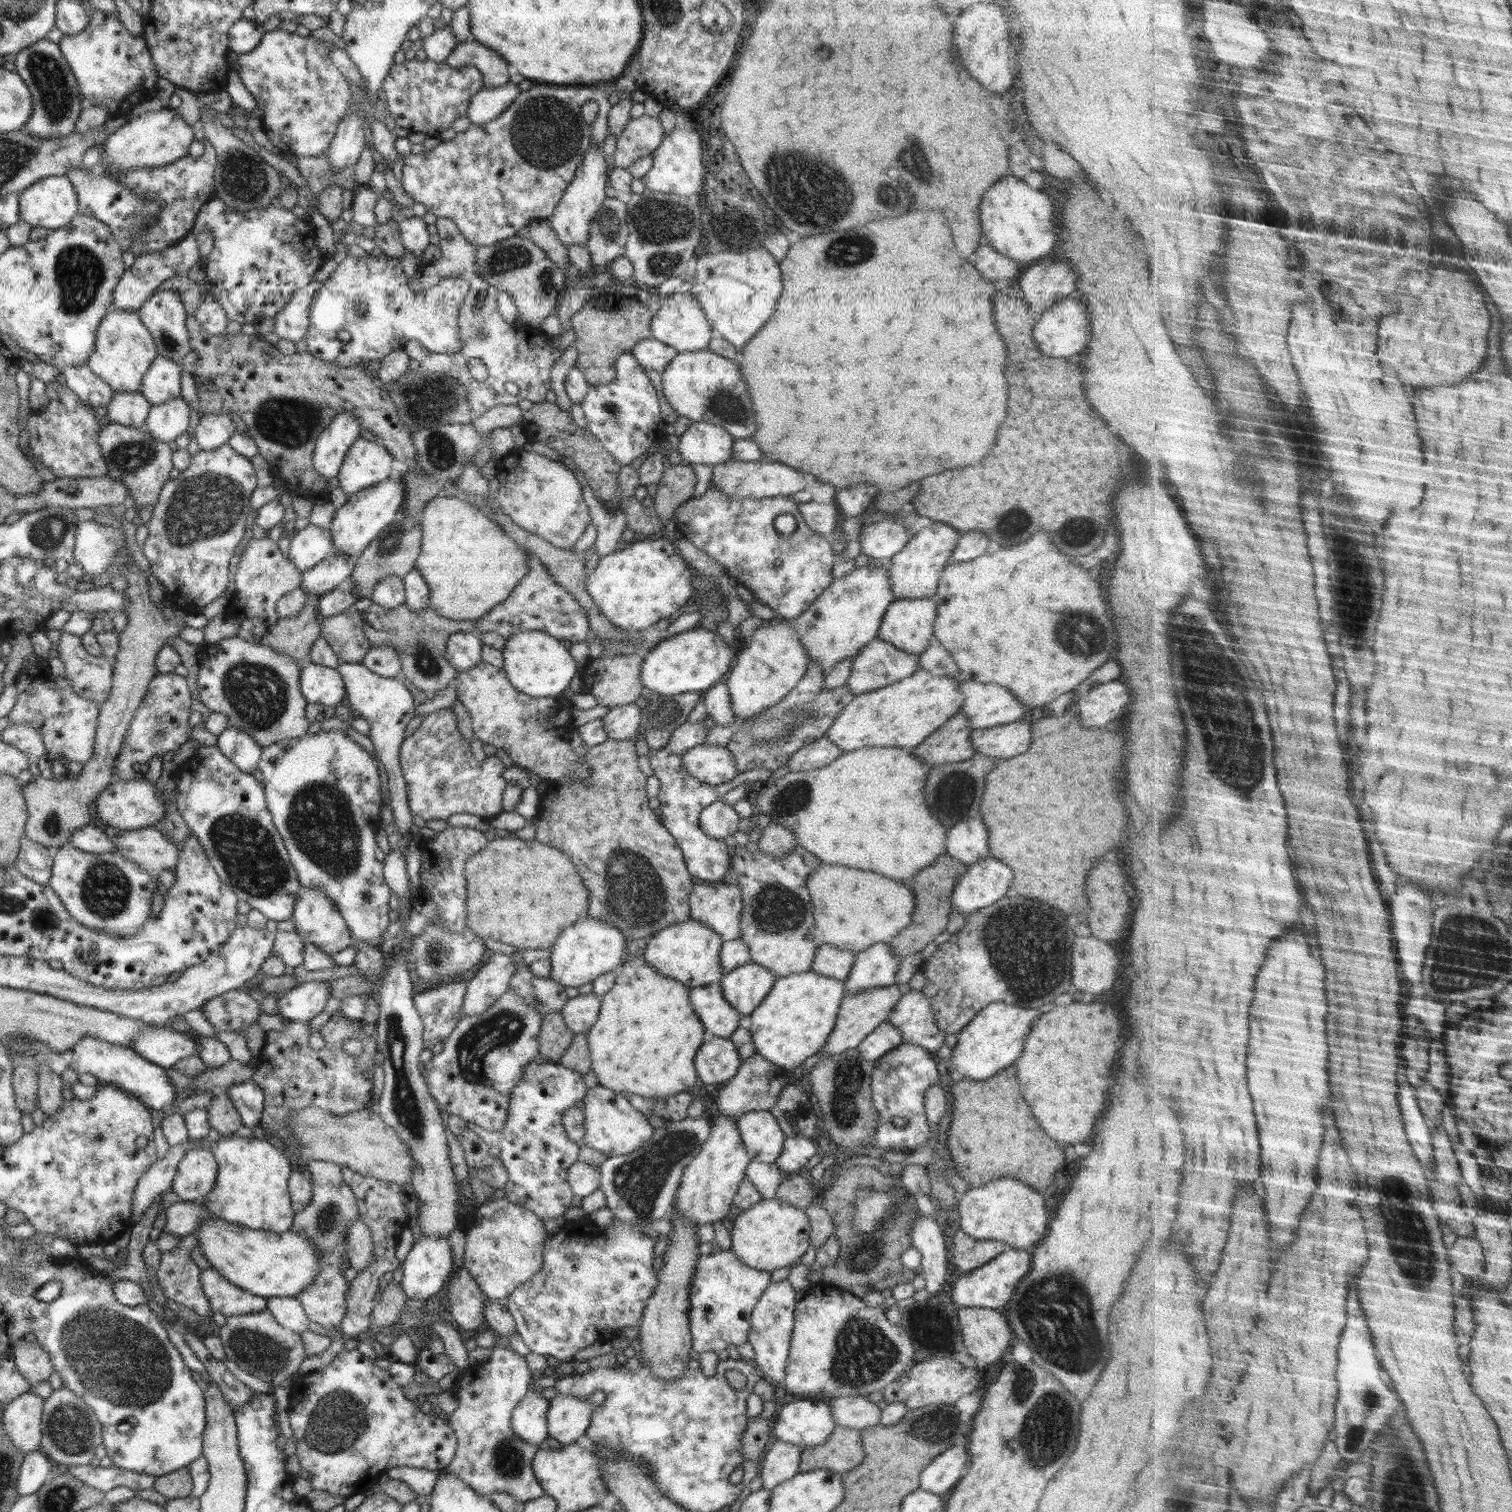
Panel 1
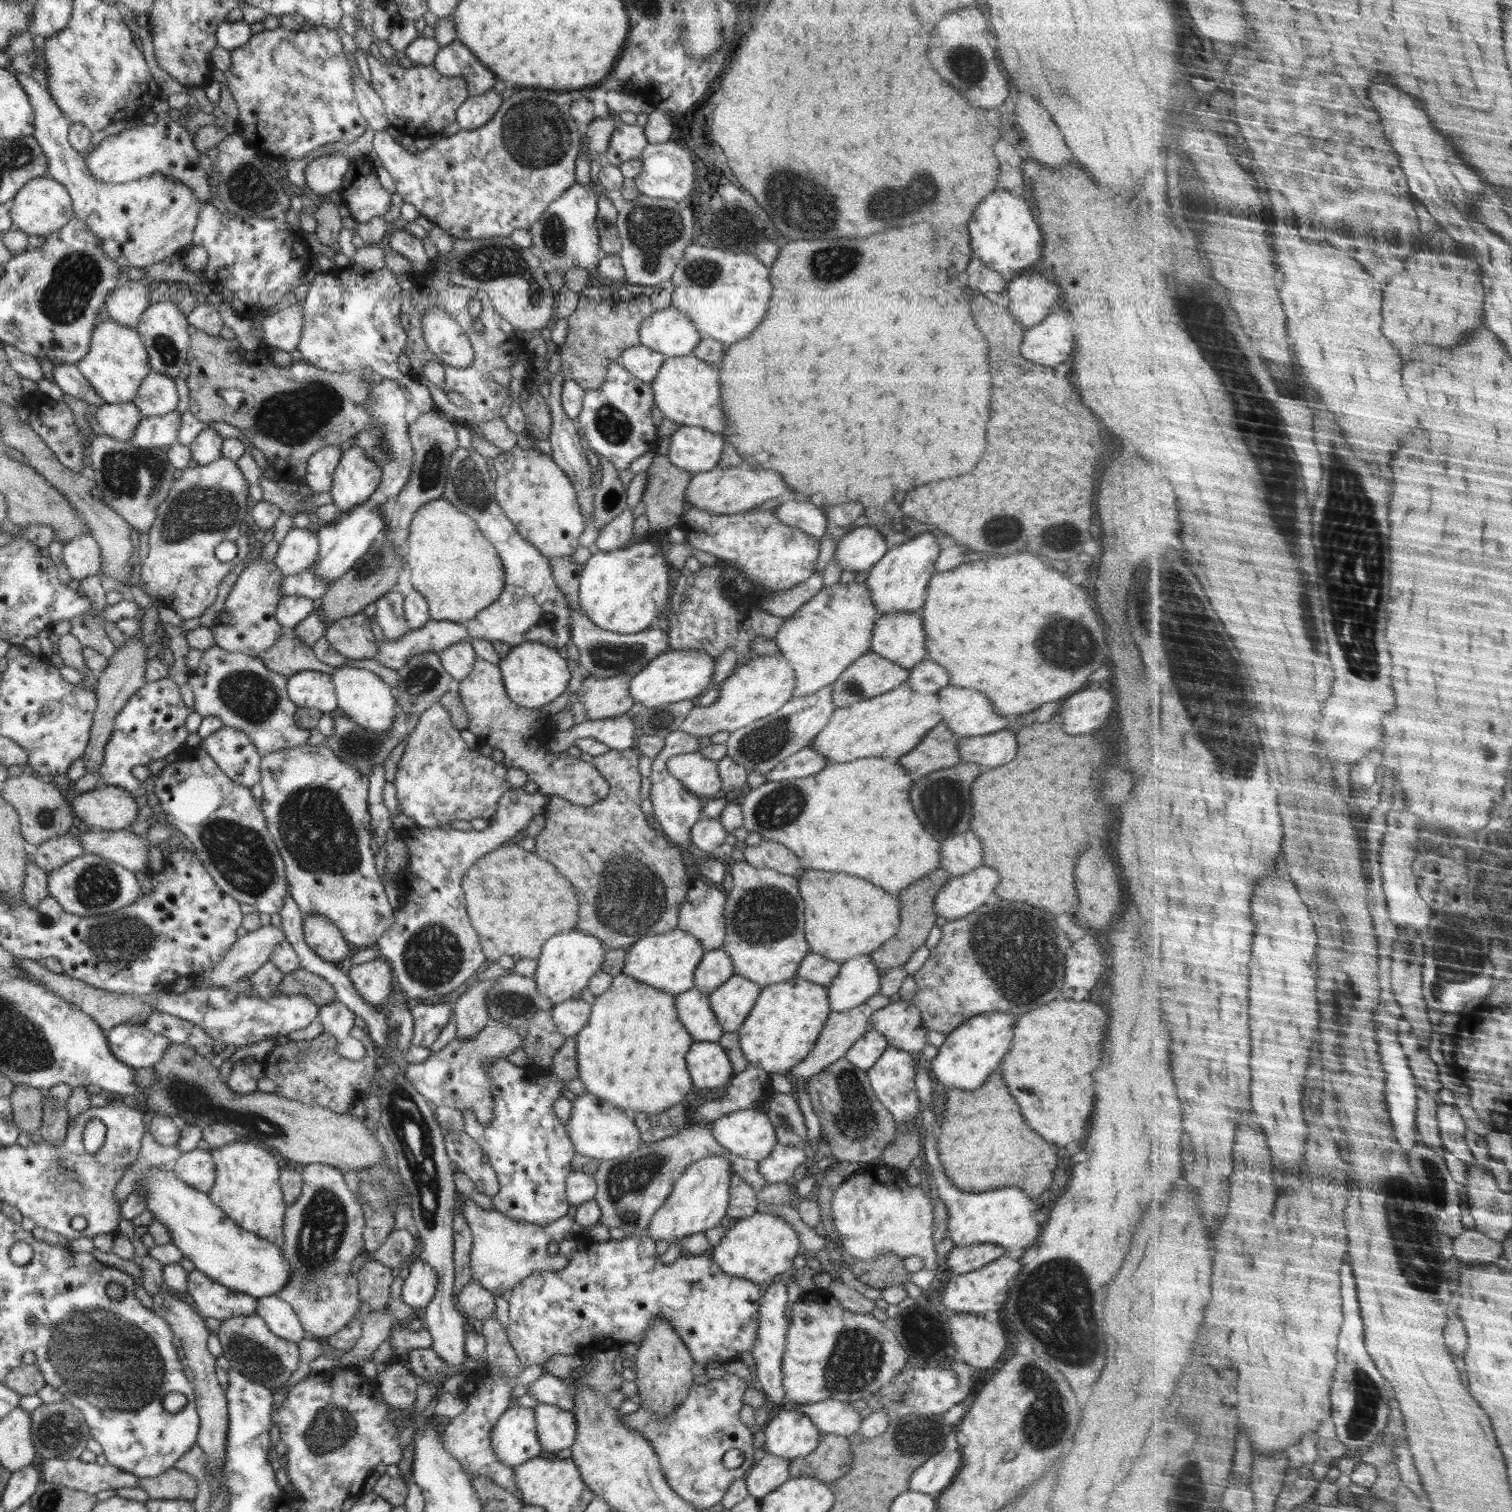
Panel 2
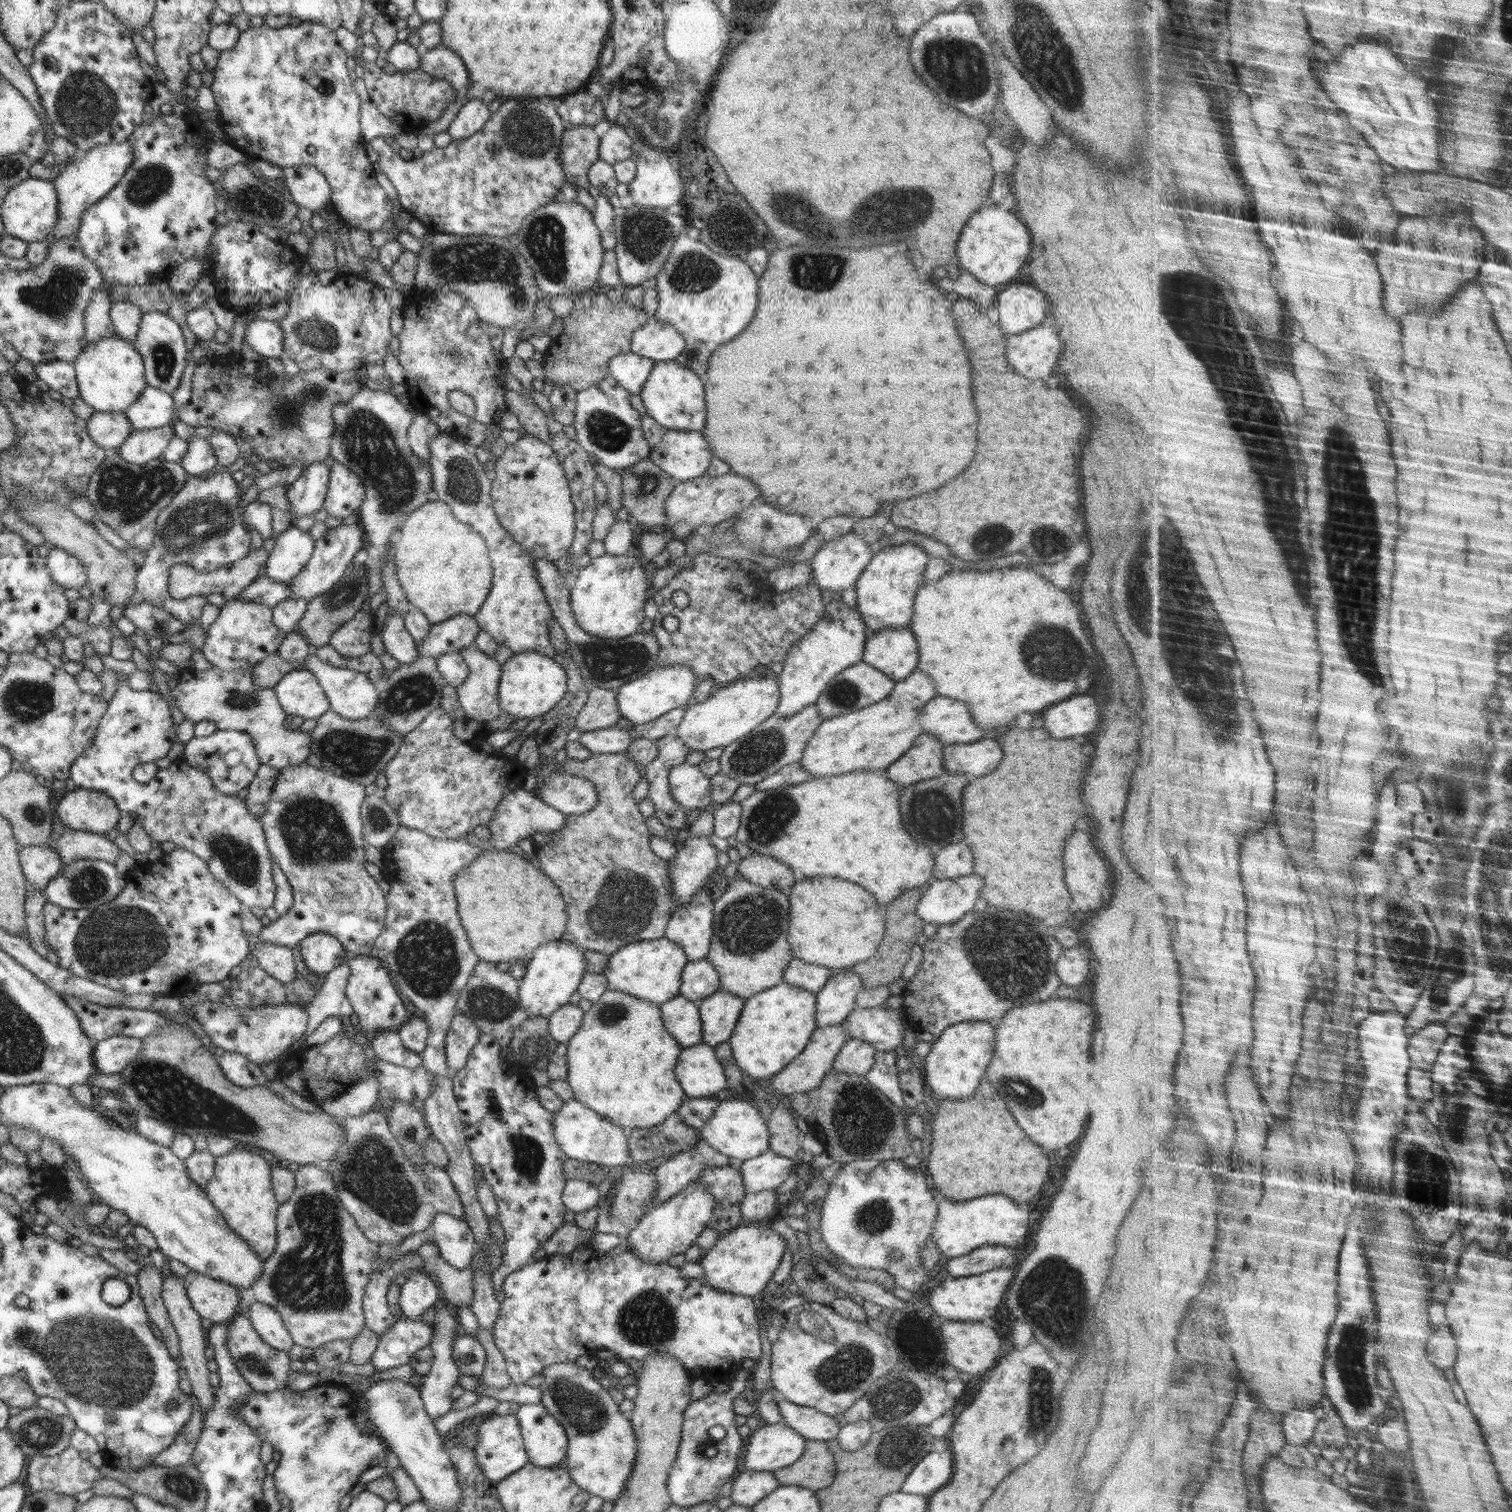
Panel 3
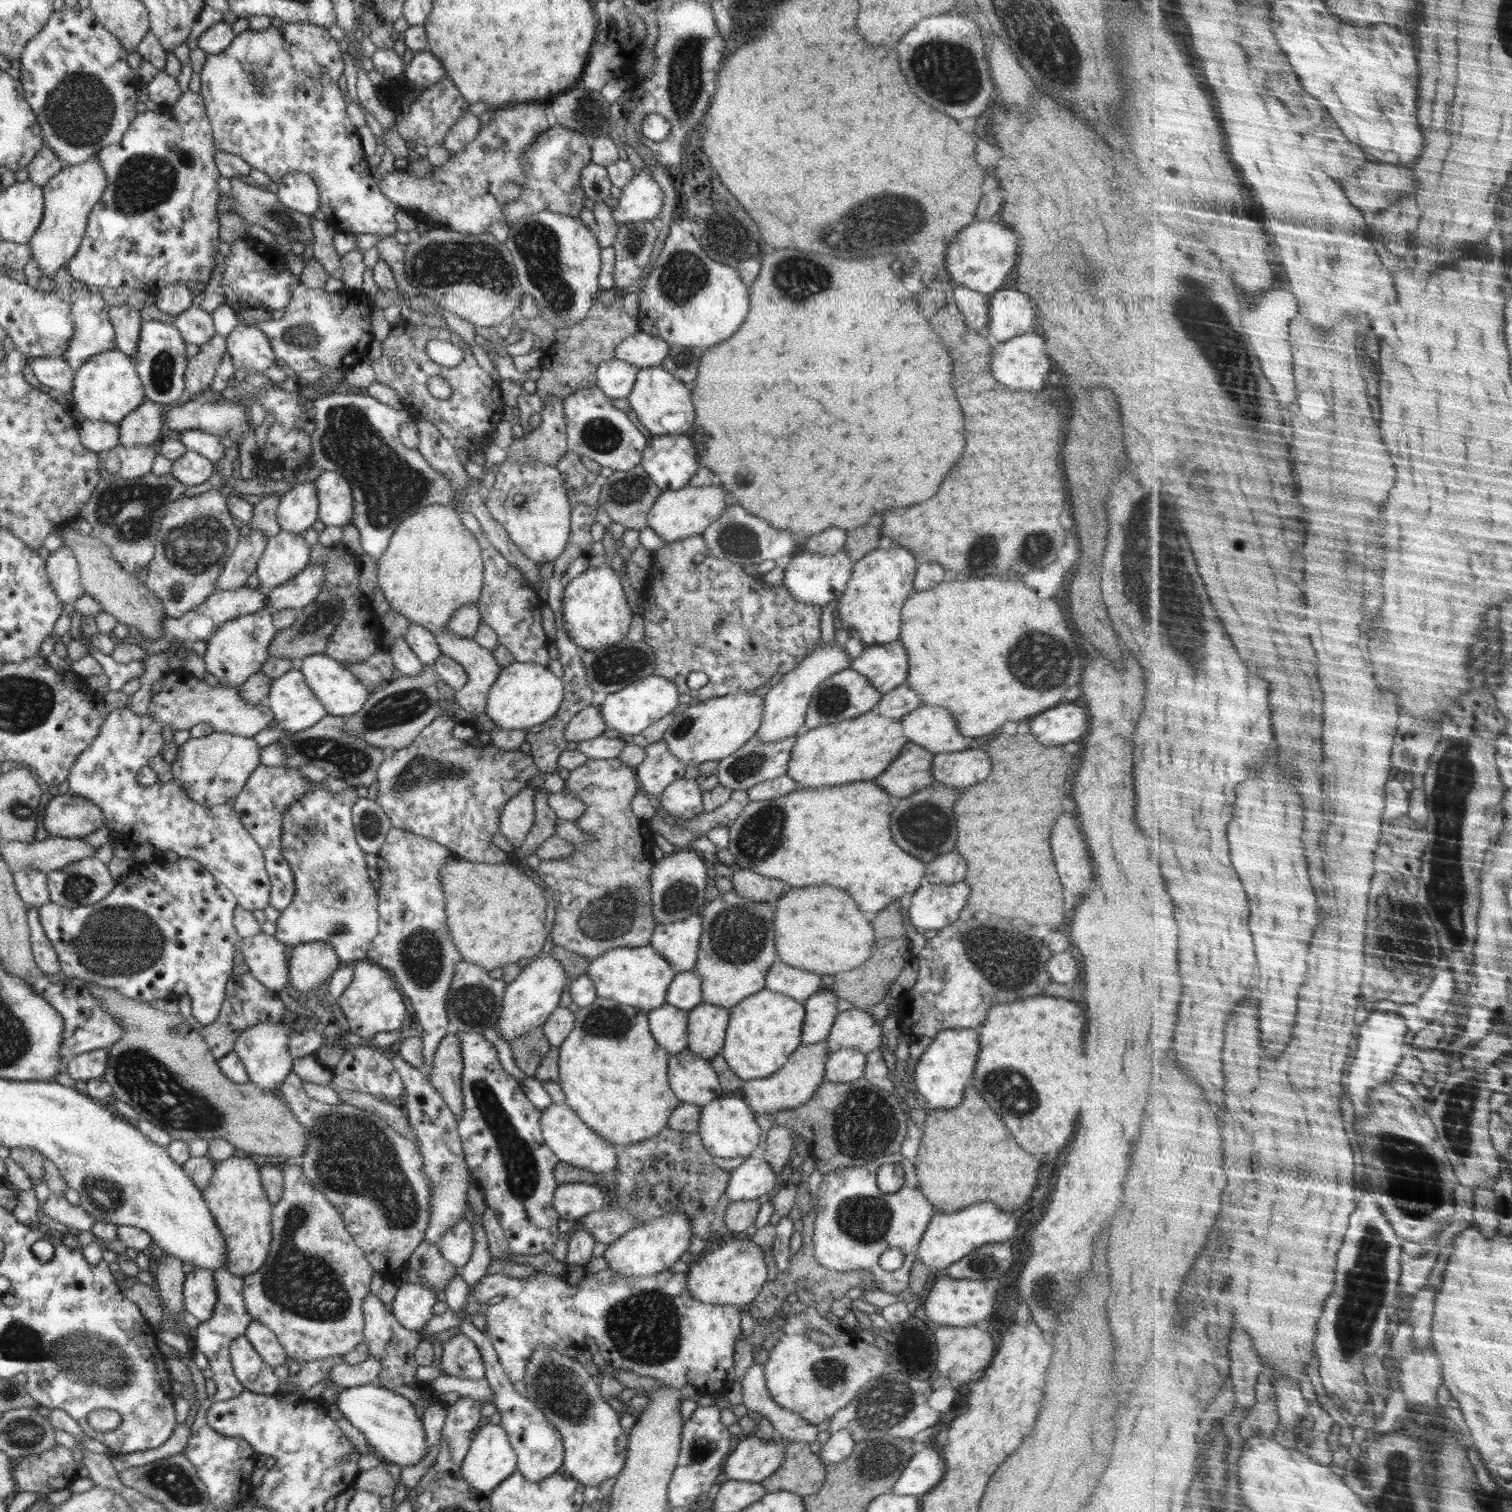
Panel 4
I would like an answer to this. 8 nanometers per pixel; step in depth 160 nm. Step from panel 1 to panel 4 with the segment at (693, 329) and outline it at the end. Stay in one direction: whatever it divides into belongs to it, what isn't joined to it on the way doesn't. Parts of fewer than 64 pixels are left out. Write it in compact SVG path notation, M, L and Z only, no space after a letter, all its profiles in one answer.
M639 331L616 346L615 359L629 362L638 369L661 367L670 347L666 341Z

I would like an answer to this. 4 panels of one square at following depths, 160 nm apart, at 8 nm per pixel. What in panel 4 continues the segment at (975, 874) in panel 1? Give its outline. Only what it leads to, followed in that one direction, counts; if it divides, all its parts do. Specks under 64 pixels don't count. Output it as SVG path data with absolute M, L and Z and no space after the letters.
M965 882L956 884L924 883L912 895L910 922L914 927L940 931L960 919L960 911L967 907L970 896Z

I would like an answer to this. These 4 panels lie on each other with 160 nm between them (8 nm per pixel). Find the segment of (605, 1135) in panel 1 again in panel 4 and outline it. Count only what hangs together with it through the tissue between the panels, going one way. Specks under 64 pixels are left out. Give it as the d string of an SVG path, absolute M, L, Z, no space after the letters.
M552 1103L542 1110L540 1126L545 1143L560 1161L594 1173L610 1172L616 1168L618 1159L613 1144L586 1126L566 1103Z

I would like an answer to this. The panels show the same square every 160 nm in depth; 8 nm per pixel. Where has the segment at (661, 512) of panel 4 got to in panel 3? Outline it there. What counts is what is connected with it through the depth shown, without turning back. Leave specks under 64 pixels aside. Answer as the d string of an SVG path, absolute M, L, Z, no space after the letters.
M732 472L722 476L704 474L690 480L681 481L666 497L664 512L667 521L664 524L664 529L670 529L676 526L678 522L687 523L692 528L701 524L718 524L736 516L746 507L759 503L760 498L761 492L751 480Z

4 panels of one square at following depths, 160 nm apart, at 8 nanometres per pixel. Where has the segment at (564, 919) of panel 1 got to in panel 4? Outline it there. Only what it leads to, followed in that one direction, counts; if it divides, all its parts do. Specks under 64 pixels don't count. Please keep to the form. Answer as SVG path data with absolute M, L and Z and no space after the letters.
M458 859L448 862L439 870L439 879L446 894L446 924L452 934L452 942L464 961L482 966L484 970L496 970L521 958L534 958L550 944L552 929L546 928L546 897L534 872L522 869L516 863L487 864Z

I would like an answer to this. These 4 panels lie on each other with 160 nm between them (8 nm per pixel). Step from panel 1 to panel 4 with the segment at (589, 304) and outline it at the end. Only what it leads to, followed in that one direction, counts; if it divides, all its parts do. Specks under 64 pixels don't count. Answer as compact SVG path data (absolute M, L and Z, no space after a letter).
M597 296L590 311L582 321L572 325L570 329L558 329L556 340L543 352L540 361L541 378L536 382L536 394L540 396L543 407L551 396L565 399L581 389L594 387L596 384L596 370L601 362L615 359L616 346L626 338L640 331L638 318L628 316L624 308L606 306Z

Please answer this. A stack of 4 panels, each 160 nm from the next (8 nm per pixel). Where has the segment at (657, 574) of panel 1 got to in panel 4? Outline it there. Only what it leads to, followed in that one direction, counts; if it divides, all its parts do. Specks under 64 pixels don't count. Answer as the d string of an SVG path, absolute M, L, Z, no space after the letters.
M606 564L600 567L588 567L568 582L563 598L563 627L569 638L583 650L600 652L604 646L616 644L628 634L634 613L628 606L622 582L621 566Z

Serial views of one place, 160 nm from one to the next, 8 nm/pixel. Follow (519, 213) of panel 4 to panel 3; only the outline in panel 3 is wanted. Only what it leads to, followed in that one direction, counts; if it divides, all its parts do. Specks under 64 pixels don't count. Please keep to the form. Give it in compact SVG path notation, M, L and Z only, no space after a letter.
M592 126L567 127L560 142L559 161L565 180L578 188L588 189L589 168L599 159L599 137Z

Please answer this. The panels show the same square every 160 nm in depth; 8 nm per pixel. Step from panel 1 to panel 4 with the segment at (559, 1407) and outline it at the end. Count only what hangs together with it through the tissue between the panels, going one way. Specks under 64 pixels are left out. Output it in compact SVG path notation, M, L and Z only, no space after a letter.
M456 1274L456 1276L450 1280L450 1284L446 1285L446 1290L444 1292L444 1298L446 1298L446 1303L448 1303L448 1309L452 1310L452 1312L458 1316L458 1319L461 1320L458 1332L470 1338L478 1350L480 1350L485 1366L485 1379L493 1390L493 1396L496 1397L493 1403L496 1405L496 1409L500 1411L500 1416L502 1417L499 1424L501 1424L502 1428L508 1433L508 1440L516 1451L516 1471L530 1482L540 1482L547 1476L562 1471L564 1458L562 1437L558 1430L556 1430L556 1427L551 1422L548 1422L546 1416L540 1412L534 1403L527 1400L524 1394L521 1395L518 1391L514 1390L513 1382L503 1371L502 1365L491 1344L491 1339L487 1334L475 1328L472 1323L471 1317L473 1312L468 1312L468 1309L466 1309L468 1296L468 1285L462 1280L460 1274Z

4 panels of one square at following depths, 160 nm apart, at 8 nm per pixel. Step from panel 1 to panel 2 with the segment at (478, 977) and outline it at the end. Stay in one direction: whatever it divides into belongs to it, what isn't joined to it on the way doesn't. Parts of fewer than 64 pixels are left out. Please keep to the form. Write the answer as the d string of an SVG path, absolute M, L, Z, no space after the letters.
M495 979L470 983L468 989L456 996L457 1038L471 1038L477 1035L490 1020L487 1011L487 990L495 985Z

